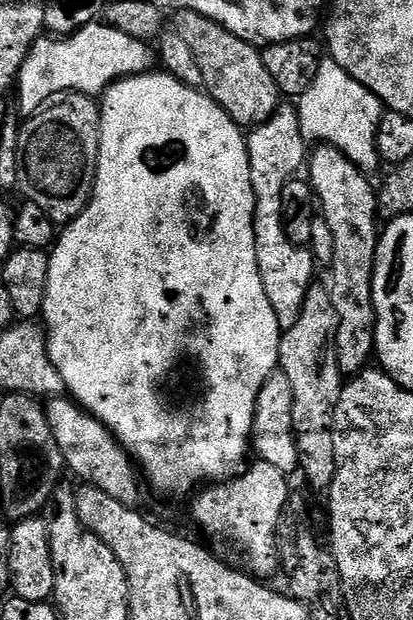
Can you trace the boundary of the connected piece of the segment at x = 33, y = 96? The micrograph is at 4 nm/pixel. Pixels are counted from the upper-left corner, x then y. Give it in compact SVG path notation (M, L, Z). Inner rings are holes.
M99 20L90 22L75 34L41 37L33 44L19 73L17 95L19 94L20 112L18 113L23 116L37 114L44 109L48 100L66 95L68 92L102 95L107 87L114 82L120 82L122 78L148 73L152 69L151 58L153 62L153 50L148 43Z

